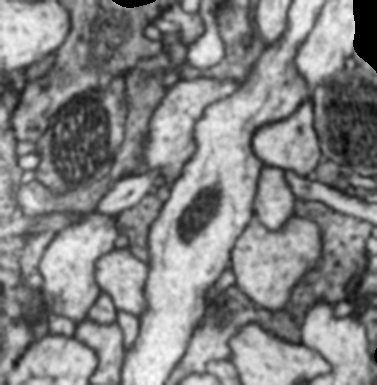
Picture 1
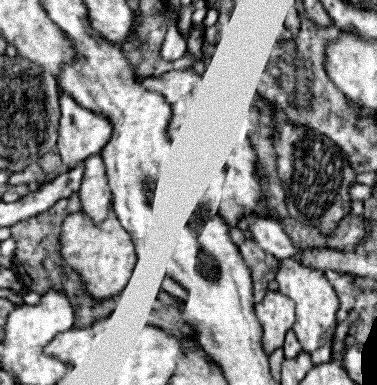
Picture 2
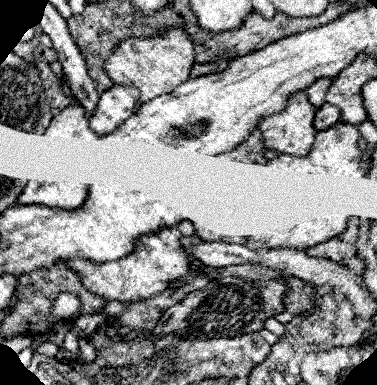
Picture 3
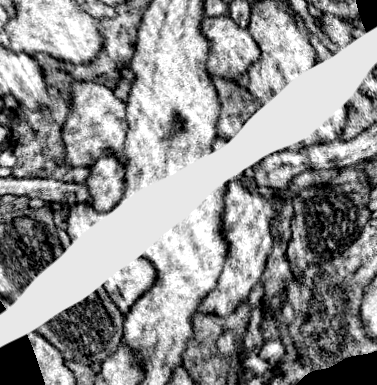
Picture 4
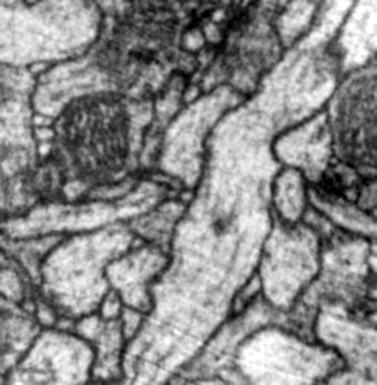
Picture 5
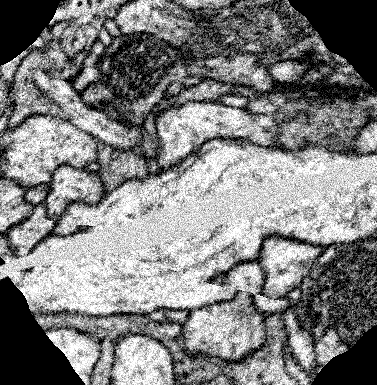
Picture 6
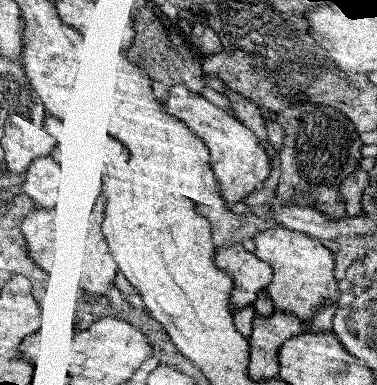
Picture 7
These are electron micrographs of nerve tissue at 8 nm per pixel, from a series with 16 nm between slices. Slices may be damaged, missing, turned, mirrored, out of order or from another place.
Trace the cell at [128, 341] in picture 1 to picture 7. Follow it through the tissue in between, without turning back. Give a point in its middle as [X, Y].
[241, 319]

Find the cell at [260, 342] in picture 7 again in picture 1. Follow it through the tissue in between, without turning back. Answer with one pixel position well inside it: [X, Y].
[108, 341]

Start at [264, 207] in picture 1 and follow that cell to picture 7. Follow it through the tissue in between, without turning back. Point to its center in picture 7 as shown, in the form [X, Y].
[44, 183]

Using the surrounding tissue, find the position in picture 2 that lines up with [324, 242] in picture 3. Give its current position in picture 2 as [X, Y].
[332, 285]

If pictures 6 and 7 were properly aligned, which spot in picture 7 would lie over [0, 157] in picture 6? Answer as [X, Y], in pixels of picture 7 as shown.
[319, 308]

